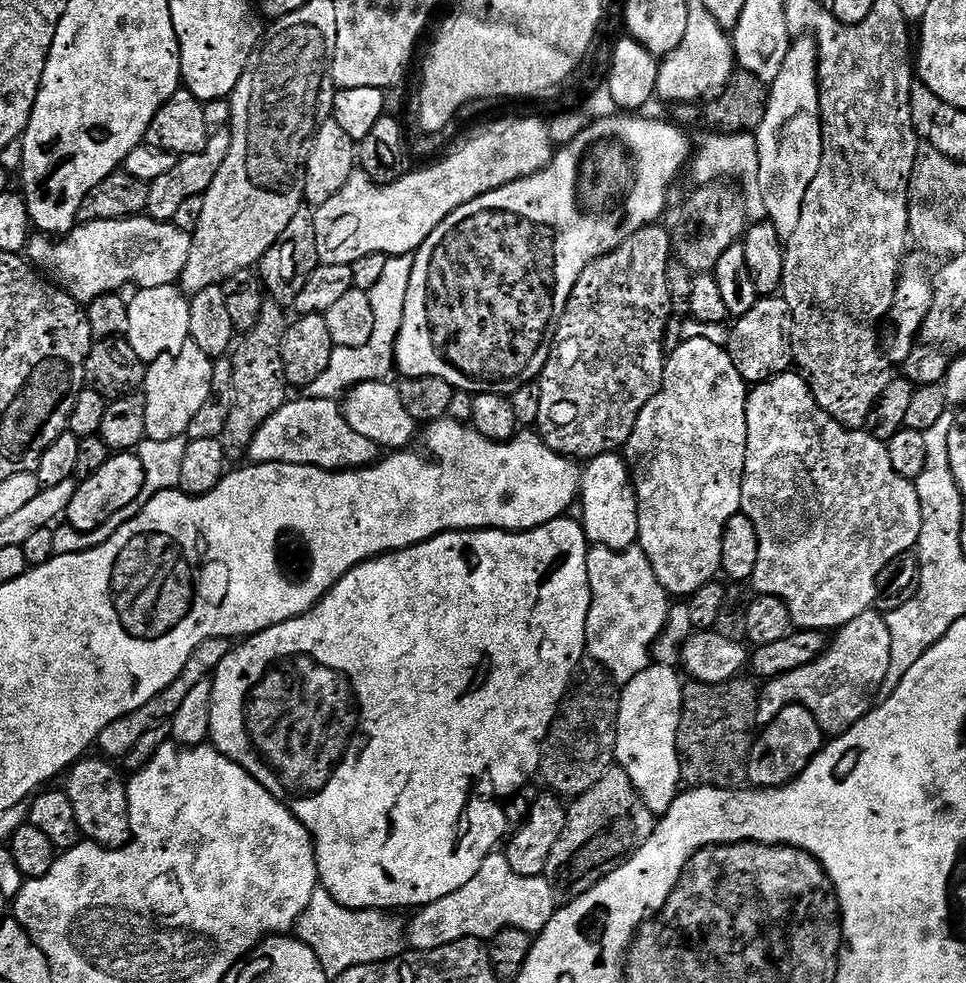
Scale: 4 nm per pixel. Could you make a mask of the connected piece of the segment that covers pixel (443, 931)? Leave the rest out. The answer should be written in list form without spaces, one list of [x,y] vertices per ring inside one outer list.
[[[497,850],[485,858],[482,866],[478,866],[478,874],[474,874],[462,890],[454,890],[454,894],[446,894],[446,898],[438,898],[438,902],[430,902],[419,909],[413,915],[416,917],[407,921],[406,940],[415,951],[421,952],[462,938],[488,942],[503,928],[538,934],[548,925],[557,907],[558,897],[544,876],[516,874],[510,870],[507,855]]]

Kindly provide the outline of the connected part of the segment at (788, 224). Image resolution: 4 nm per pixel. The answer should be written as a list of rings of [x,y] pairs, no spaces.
[[[808,34],[797,35],[788,47],[786,62],[782,62],[778,78],[771,81],[766,118],[762,118],[754,133],[758,148],[758,193],[765,202],[767,219],[785,242],[792,237],[794,230],[798,230],[806,190],[810,190],[810,182],[818,178],[824,157],[819,62],[820,50],[815,39]]]

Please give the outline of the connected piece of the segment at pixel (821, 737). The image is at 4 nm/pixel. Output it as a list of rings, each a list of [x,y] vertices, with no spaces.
[[[791,704],[774,718],[774,722],[763,725],[752,741],[752,753],[748,759],[747,783],[754,788],[780,788],[796,780],[810,766],[810,762],[826,743],[826,733],[820,723],[801,704]]]

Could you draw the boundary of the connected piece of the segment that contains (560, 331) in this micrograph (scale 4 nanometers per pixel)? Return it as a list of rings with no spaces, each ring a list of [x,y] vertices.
[[[653,226],[638,230],[638,234],[631,236],[625,244],[618,246],[610,254],[599,256],[594,263],[586,266],[586,270],[578,278],[578,282],[570,294],[567,306],[559,313],[558,323],[554,328],[554,343],[548,353],[548,364],[538,377],[538,383],[542,390],[542,403],[538,406],[538,418],[535,427],[538,429],[539,436],[544,439],[544,445],[560,456],[569,458],[577,456],[580,462],[587,462],[596,456],[606,456],[623,449],[638,422],[638,414],[642,414],[646,402],[650,402],[650,398],[654,398],[654,394],[658,394],[658,390],[662,386],[666,359],[664,331],[668,328],[668,316],[670,320],[674,312],[670,283],[670,265],[673,263],[674,253],[672,251],[671,231],[667,227],[665,229],[660,227]]]

